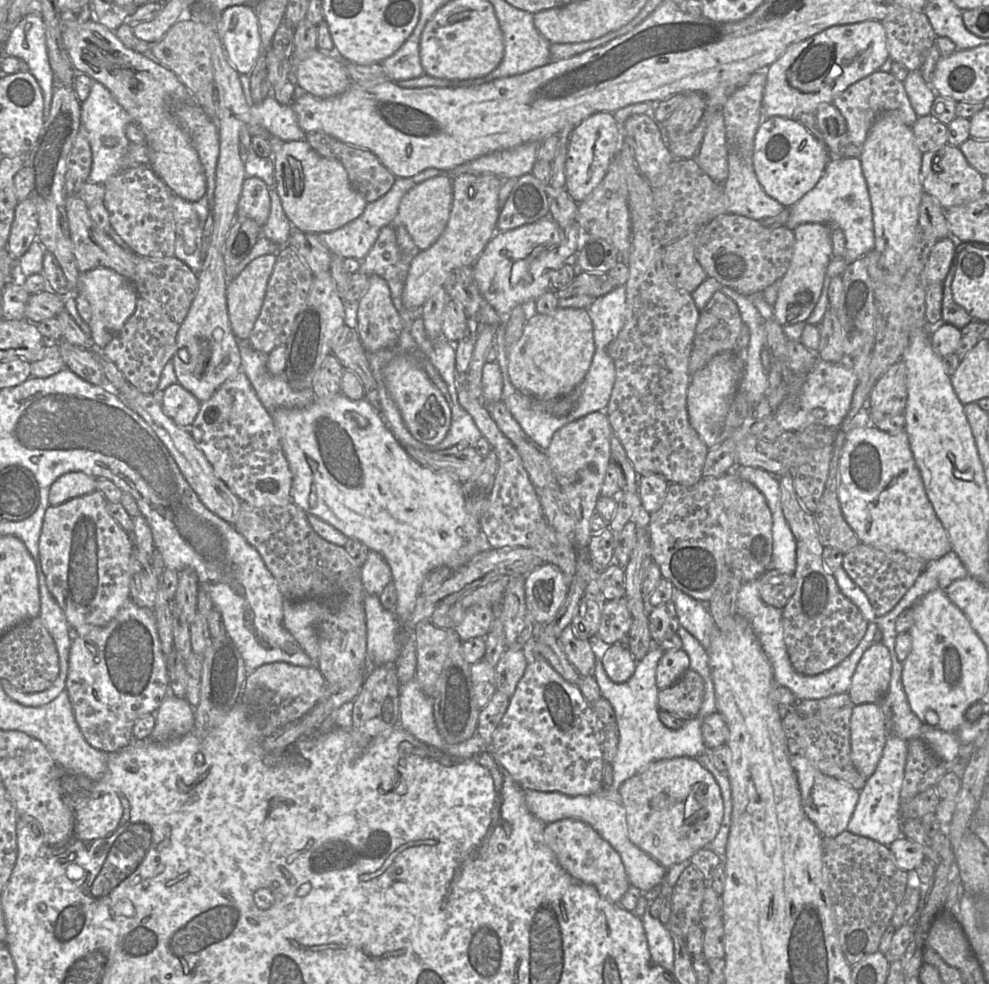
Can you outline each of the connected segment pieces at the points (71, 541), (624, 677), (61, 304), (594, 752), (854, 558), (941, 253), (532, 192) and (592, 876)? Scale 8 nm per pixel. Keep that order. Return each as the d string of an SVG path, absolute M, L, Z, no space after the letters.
M99 491L49 506L45 512L39 538L40 564L48 590L73 631L88 632L92 627L107 624L129 599L134 554L131 534L124 531L109 514L107 501Z
M625 641L602 648L600 654L605 672L612 682L627 682L635 672L638 661L625 645Z
M47 288L30 295L25 307L24 319L39 324L47 319L57 317L65 309L65 298Z
M545 660L529 663L510 703L496 728L489 750L496 762L523 790L559 792L567 796L588 796L602 789L604 725L575 684L563 679Z
M860 543L844 554L842 568L851 580L867 595L876 618L890 612L924 572L927 561L898 551L883 551Z
M950 238L938 240L934 245L922 272L922 283L929 287L942 283L947 277L952 265L956 265L959 251Z
M531 173L515 180L505 203L499 210L497 232L506 232L549 216L547 184Z
M562 819L546 824L544 838L560 866L573 879L593 886L601 897L618 905L630 882L620 855L592 827L579 820Z

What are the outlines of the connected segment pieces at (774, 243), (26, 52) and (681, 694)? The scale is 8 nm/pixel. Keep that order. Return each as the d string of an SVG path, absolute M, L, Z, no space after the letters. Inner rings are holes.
M726 213L699 229L695 254L708 277L749 295L762 292L783 277L791 263L794 245L794 232L786 225L768 228L761 221Z
M42 15L21 17L9 32L3 53L27 63L43 93L43 119L49 117L53 96L53 73L49 63L46 28Z
M688 669L673 685L658 693L658 708L684 721L694 718L704 698L704 682L695 671Z

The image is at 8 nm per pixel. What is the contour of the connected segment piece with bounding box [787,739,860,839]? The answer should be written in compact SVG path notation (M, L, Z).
M787 739L790 763L797 776L801 805L806 816L815 824L824 839L836 837L847 826L859 800L860 791L849 784L821 773L804 755L793 739Z

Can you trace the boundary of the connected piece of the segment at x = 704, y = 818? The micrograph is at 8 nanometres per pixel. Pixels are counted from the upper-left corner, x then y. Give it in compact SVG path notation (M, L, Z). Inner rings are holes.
M675 757L652 762L626 780L619 789L626 811L626 822L632 844L625 846L631 852L641 852L656 866L670 869L690 858L700 849L708 847L717 835L723 819L721 790L713 775L697 758Z

